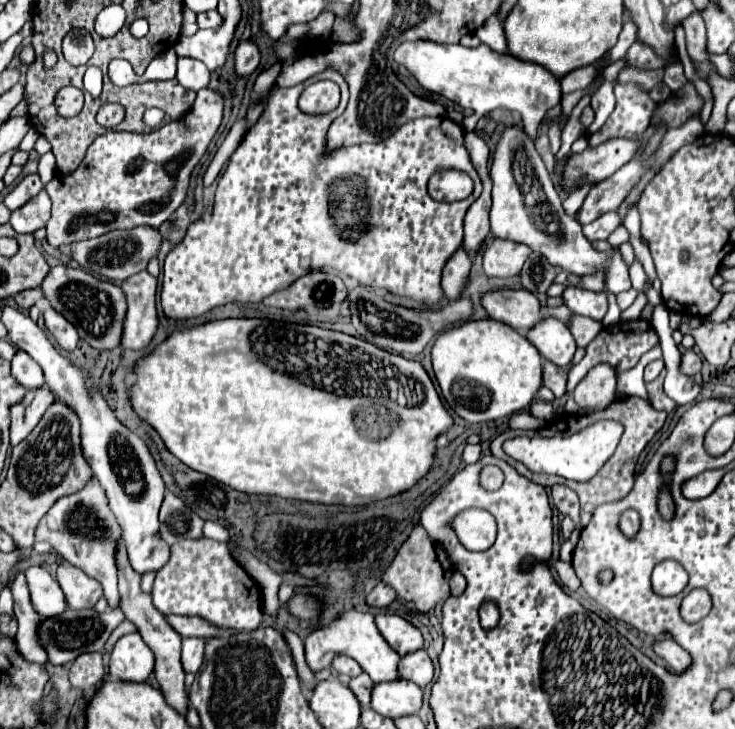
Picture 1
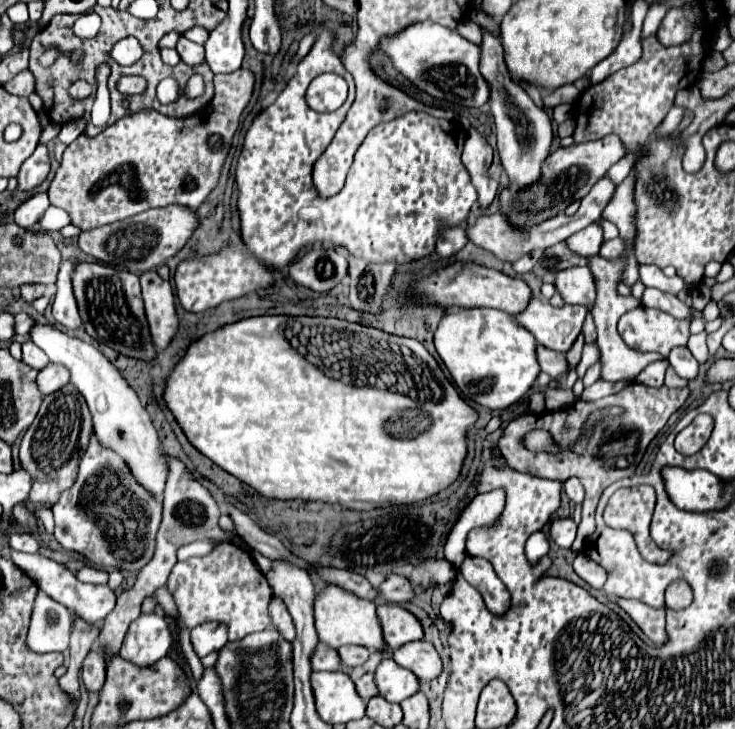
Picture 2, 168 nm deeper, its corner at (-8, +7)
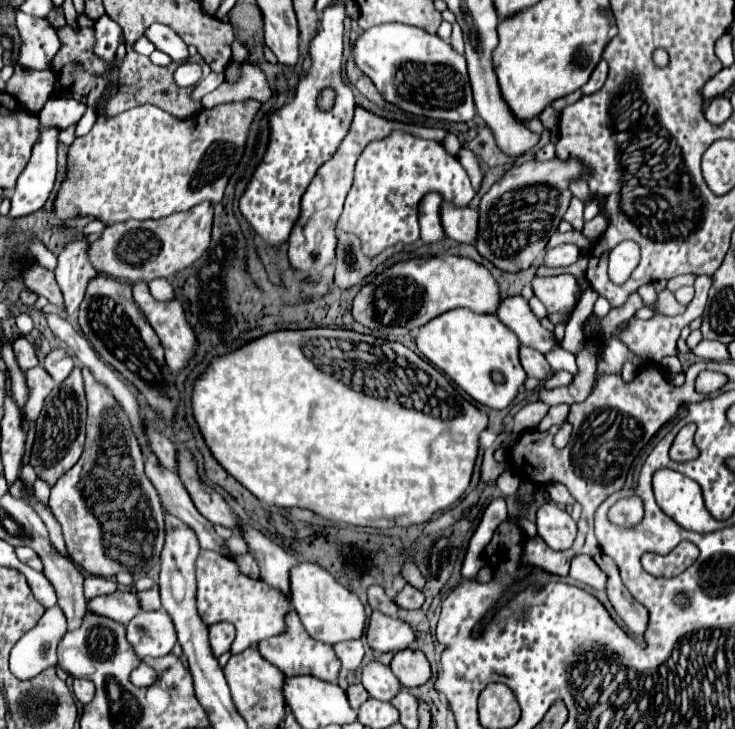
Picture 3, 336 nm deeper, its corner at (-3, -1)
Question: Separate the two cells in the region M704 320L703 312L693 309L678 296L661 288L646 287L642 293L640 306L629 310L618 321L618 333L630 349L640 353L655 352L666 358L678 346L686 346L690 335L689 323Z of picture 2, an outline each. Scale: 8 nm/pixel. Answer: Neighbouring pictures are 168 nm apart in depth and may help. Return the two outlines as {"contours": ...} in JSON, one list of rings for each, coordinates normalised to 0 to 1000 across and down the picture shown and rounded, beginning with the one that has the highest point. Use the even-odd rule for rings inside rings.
{"contours":[[[[879,394],[873,402],[871,420],[897,424],[924,439],[958,439],[956,428],[943,424],[927,413],[922,406],[902,399],[899,395]]],[[[869,420],[842,436],[841,457],[857,479],[898,484],[906,491],[913,479],[935,473],[937,443],[897,424]]]]}

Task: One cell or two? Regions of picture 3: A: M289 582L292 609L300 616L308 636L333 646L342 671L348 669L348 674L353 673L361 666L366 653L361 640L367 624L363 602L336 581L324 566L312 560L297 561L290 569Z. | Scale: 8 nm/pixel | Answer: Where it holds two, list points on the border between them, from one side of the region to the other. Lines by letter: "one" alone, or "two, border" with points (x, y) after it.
A: two, border (360, 639), (341, 640), (333, 646)

